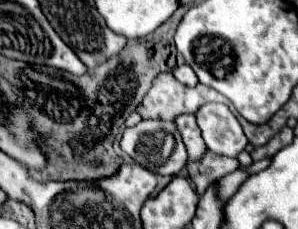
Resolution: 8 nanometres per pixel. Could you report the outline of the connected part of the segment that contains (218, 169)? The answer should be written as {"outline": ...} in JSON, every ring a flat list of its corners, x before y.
{"outline":[[208,151,200,161,196,163,188,163,188,171,192,181,196,183,198,195,204,195,204,191,216,183,220,177,236,171,240,167,240,163,234,157,224,157,224,155,216,155,212,151]]}

